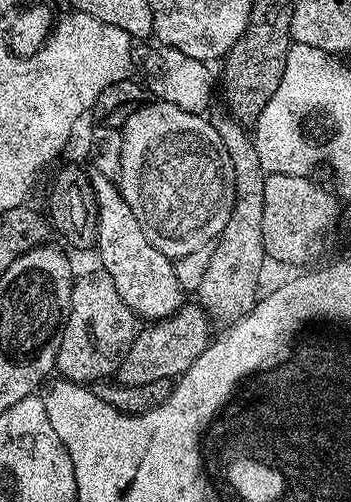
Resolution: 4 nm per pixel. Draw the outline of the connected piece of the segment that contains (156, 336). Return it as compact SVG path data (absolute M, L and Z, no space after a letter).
M194 303L182 305L178 312L137 332L134 344L131 345L123 363L116 369L115 380L124 386L136 386L159 379L179 378L211 342L210 327L212 328L211 320L200 306Z

